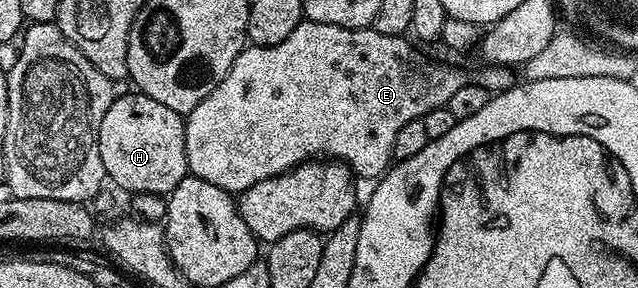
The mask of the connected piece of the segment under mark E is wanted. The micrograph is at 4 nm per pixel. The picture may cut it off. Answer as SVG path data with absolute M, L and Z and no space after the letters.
M303 19L302 24L296 26L284 42L276 42L276 46L243 48L236 62L232 62L232 70L224 74L224 82L185 117L189 175L204 178L204 182L212 182L212 186L220 186L225 192L240 194L256 186L256 182L264 182L290 171L297 164L323 156L341 160L355 177L378 178L391 167L396 130L407 122L422 119L428 110L445 108L448 98L471 80L492 94L506 92L516 83L515 69L504 64L487 67L487 72L478 72L475 76L434 60L425 64L408 41L406 36L380 34L373 26L341 28Z

